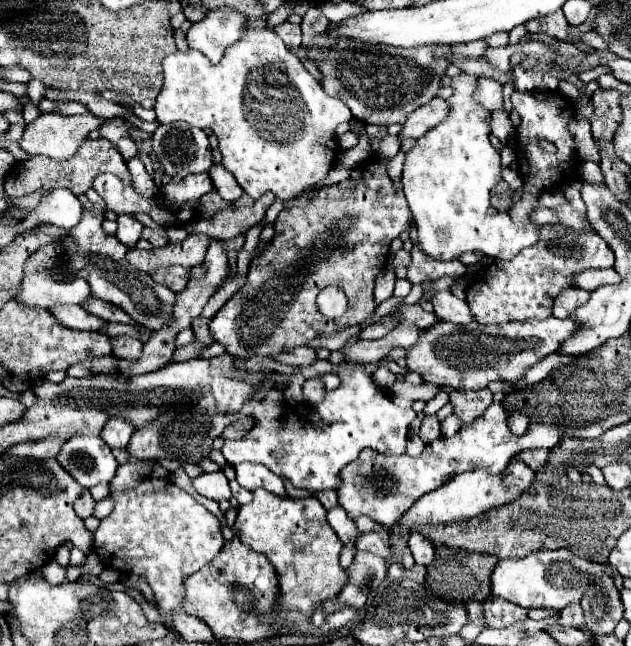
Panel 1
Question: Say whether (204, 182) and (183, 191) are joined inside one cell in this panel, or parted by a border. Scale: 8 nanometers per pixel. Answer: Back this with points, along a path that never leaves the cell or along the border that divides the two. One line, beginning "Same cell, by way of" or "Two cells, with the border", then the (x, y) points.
Same cell, by way of (195, 189)

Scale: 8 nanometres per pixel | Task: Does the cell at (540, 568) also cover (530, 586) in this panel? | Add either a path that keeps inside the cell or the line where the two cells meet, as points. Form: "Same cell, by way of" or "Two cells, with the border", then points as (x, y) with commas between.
Same cell, by way of (536, 577)

